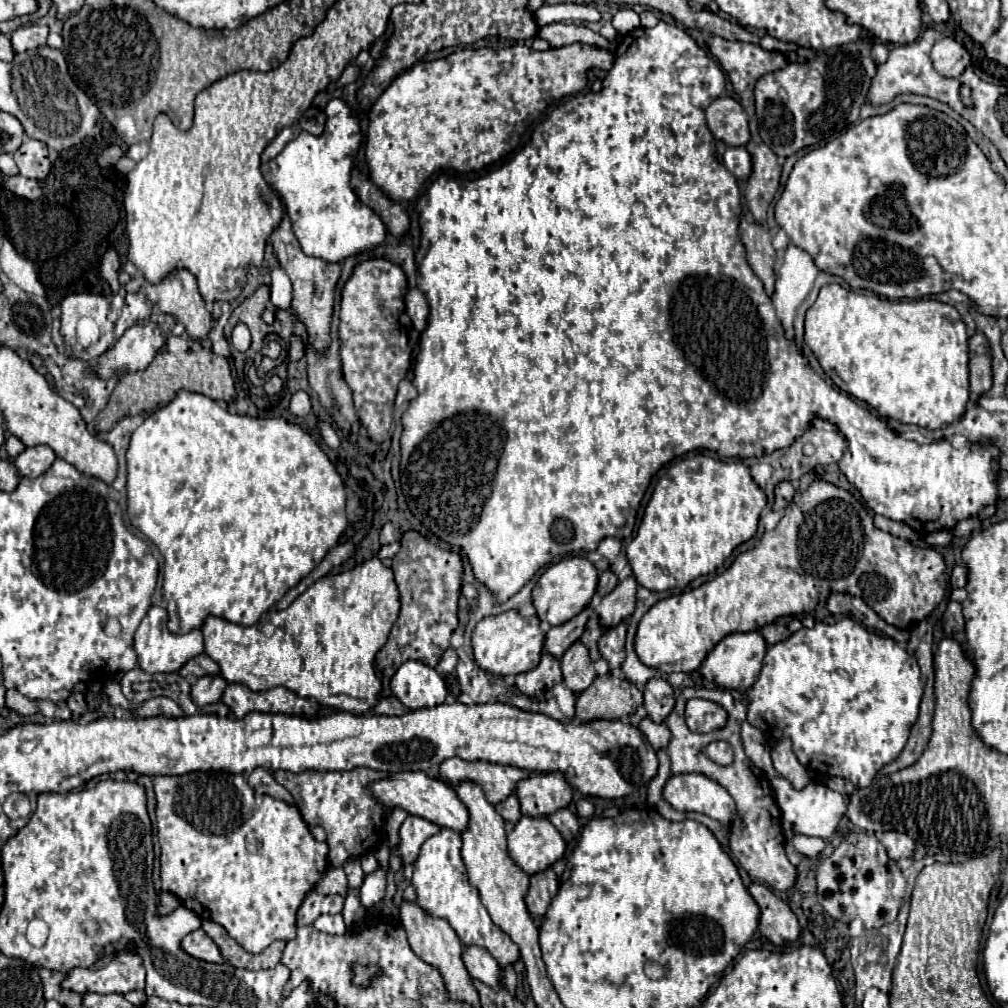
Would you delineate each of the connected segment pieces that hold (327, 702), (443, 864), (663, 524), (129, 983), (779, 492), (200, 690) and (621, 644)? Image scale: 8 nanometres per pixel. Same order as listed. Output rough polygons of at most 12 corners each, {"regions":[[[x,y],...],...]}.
{"regions":[[[375,554],[255,626],[211,616],[227,682],[353,714],[397,622]],[[441,828],[413,862],[429,916],[503,968],[519,958],[467,880],[461,836]],[[743,462],[667,468],[625,550],[653,592],[713,574],[755,536]],[[133,950],[105,968],[67,972],[77,994],[127,994],[145,988],[145,970]],[[787,480],[775,486],[775,510],[783,510],[795,496]],[[201,676],[191,686],[191,700],[201,708],[221,700],[227,682]],[[625,622],[599,638],[599,652],[611,670],[625,658]]]}

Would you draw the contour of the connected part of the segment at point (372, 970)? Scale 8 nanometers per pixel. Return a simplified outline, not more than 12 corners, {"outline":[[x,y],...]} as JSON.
{"outline":[[353,964],[353,986],[367,988],[381,974],[379,966]]}

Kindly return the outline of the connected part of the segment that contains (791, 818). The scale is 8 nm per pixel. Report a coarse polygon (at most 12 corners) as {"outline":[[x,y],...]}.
{"outline":[[771,784],[793,832],[827,840],[847,800],[825,784]]}

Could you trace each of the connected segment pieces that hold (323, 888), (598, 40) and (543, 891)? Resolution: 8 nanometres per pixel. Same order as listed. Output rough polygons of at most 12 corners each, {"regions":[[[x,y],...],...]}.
{"regions":[[[329,868],[317,894],[347,894],[343,868]],[[549,24],[539,36],[553,48],[573,42],[615,50],[601,34],[575,24]],[[553,868],[531,876],[525,902],[533,918],[545,916],[557,890]]]}

